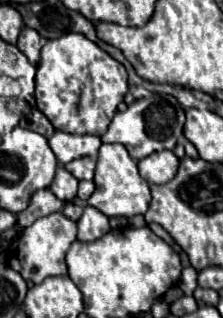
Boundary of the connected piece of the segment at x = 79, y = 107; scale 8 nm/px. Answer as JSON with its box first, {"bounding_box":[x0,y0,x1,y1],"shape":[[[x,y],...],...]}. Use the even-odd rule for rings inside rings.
{"bounding_box":[36,33,128,135],"shape":[[[80,33],[50,39],[42,47],[36,73],[36,107],[50,119],[54,129],[76,135],[104,135],[128,91],[128,73],[96,43]]]}

